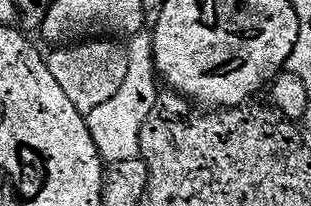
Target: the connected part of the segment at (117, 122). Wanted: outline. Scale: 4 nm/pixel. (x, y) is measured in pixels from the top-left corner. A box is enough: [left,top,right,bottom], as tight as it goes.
[88,34,160,166]

